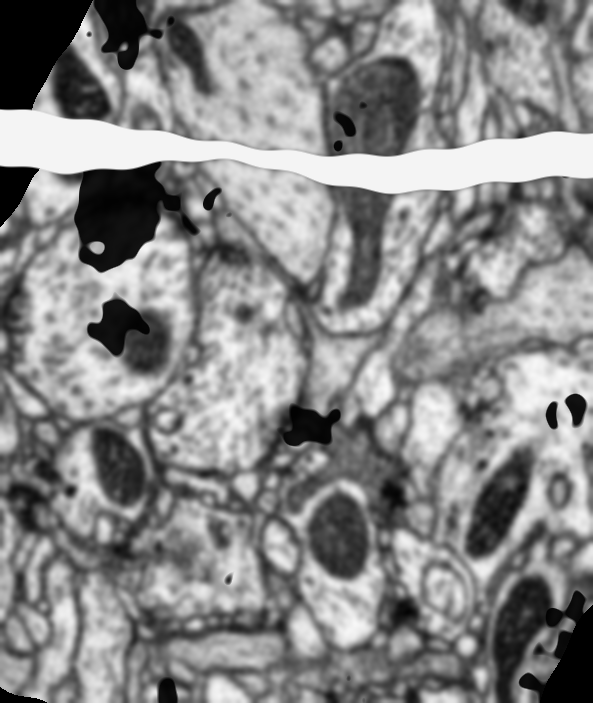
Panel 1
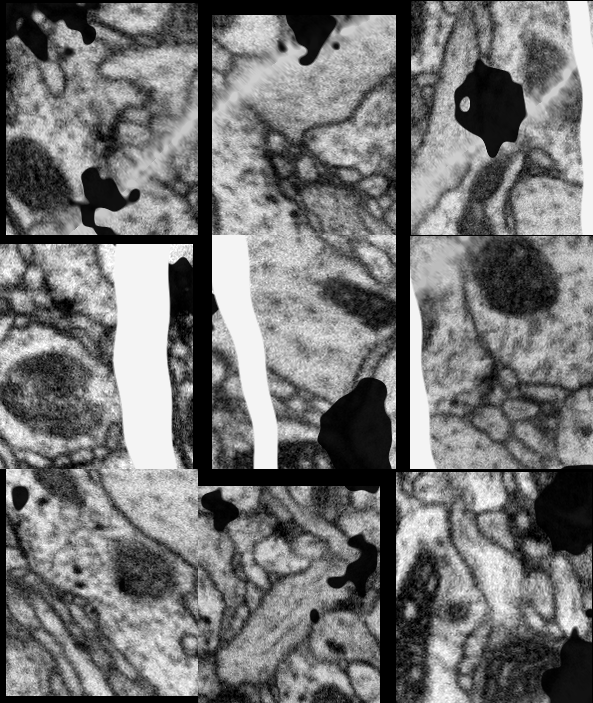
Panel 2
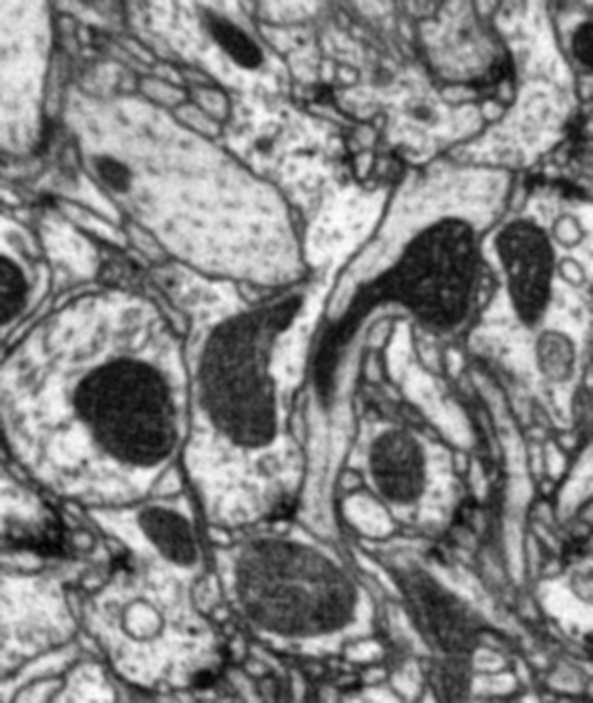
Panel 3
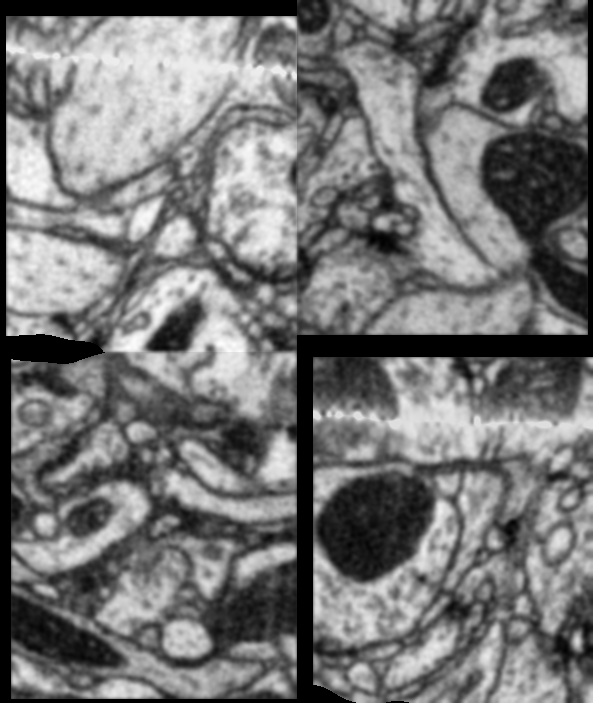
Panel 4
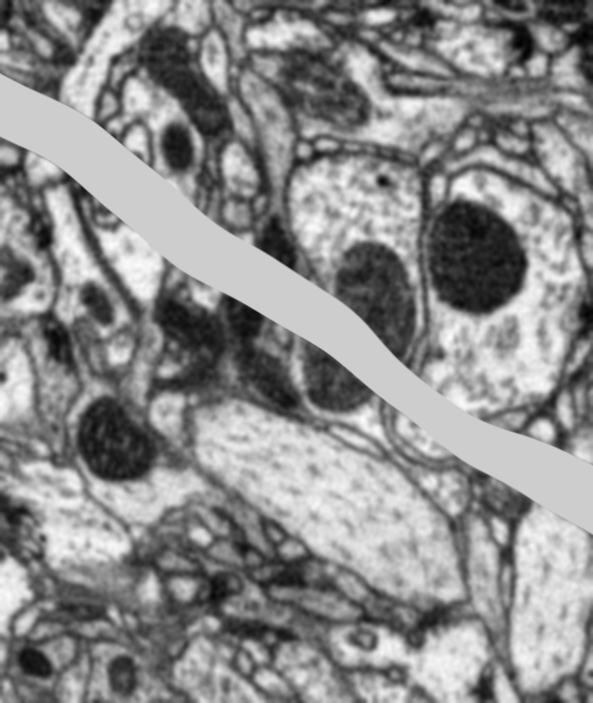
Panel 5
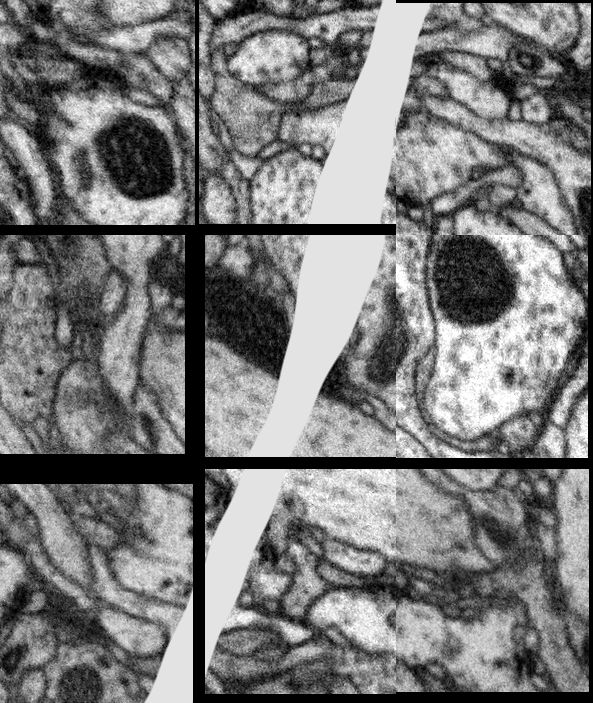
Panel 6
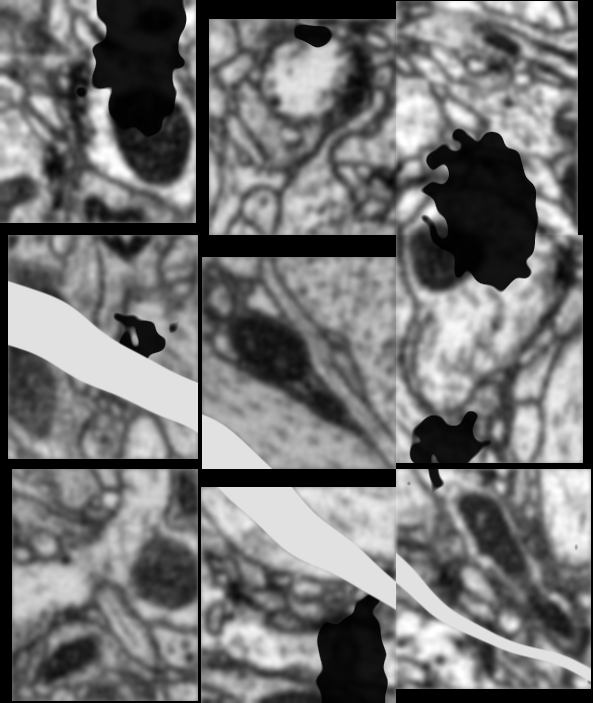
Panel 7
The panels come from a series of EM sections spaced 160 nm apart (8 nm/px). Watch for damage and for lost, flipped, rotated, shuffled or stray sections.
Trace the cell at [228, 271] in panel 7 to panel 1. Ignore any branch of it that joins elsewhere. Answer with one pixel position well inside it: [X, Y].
[280, 548]

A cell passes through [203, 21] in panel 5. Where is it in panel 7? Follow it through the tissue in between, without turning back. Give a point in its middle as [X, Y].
[213, 100]

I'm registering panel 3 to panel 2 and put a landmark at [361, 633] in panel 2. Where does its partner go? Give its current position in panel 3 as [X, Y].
[382, 568]

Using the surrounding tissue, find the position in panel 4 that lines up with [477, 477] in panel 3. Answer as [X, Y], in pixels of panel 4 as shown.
[154, 522]

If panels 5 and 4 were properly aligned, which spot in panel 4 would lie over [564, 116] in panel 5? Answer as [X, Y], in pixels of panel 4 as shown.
[482, 633]

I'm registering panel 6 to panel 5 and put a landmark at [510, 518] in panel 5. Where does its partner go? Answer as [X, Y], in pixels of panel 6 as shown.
[548, 489]

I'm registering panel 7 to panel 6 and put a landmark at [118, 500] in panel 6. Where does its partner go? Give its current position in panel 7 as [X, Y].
[141, 517]

